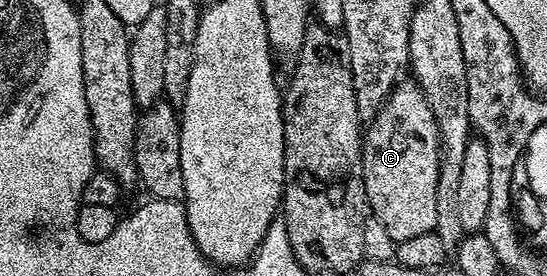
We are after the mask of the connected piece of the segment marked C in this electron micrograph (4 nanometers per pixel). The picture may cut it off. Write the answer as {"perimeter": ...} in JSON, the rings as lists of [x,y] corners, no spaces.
{"perimeter":[[[401,81],[391,90],[391,96],[383,102],[383,107],[370,120],[369,126],[366,128],[365,138],[363,141],[363,184],[365,185],[365,193],[367,194],[367,206],[370,214],[381,221],[381,225],[385,225],[385,229],[389,229],[389,237],[393,237],[396,243],[401,241],[409,241],[411,237],[421,237],[425,233],[434,231],[435,222],[437,221],[437,181],[439,180],[439,130],[437,129],[437,121],[433,117],[433,109],[429,105],[429,101],[425,97],[425,93],[419,88],[415,81]]]}

